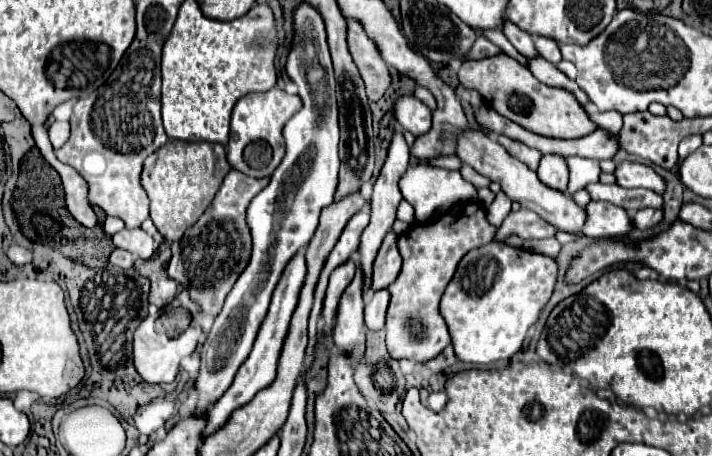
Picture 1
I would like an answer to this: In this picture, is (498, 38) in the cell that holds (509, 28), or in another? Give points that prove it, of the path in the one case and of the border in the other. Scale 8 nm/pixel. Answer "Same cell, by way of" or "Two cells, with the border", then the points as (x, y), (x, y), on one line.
Two cells, with the border (501, 30), (504, 32), (504, 36), (510, 40), (512, 46), (522, 56), (529, 58)

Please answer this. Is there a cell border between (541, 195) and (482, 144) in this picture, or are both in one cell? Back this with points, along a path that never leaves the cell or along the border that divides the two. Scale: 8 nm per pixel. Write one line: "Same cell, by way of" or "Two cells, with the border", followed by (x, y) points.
Same cell, by way of (510, 172)

